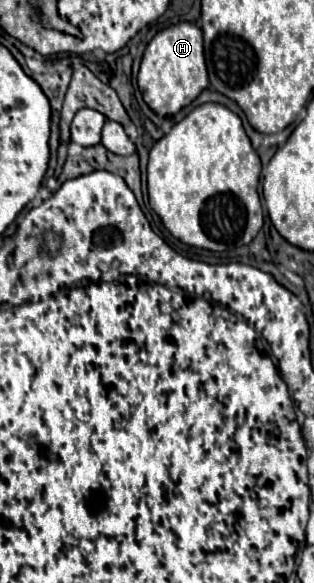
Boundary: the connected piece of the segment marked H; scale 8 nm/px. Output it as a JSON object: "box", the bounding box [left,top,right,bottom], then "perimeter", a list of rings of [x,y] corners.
{"box":[137,22,209,116],"perimeter":[[[179,22],[157,32],[145,48],[137,86],[149,108],[161,116],[173,116],[181,108],[189,106],[209,86],[201,28],[193,22]]]}

